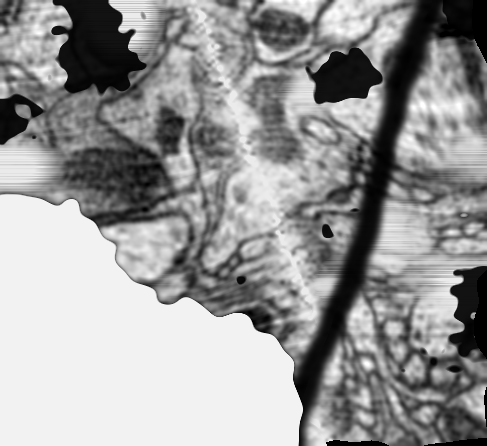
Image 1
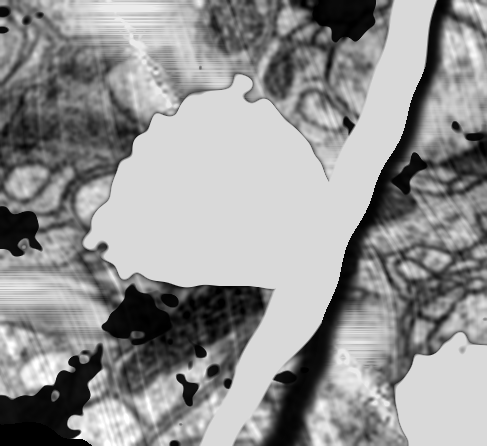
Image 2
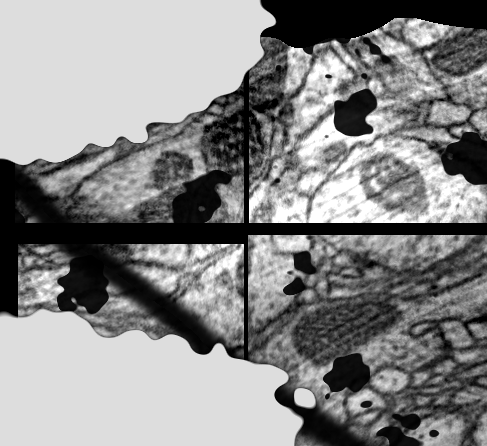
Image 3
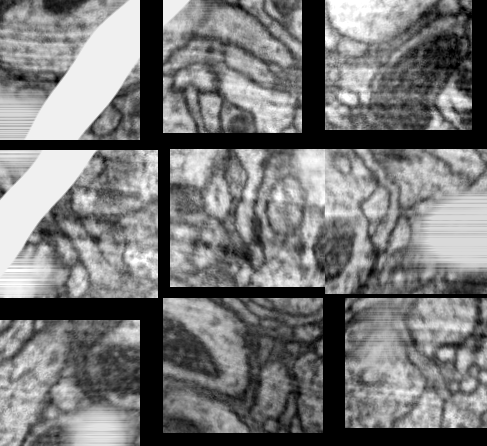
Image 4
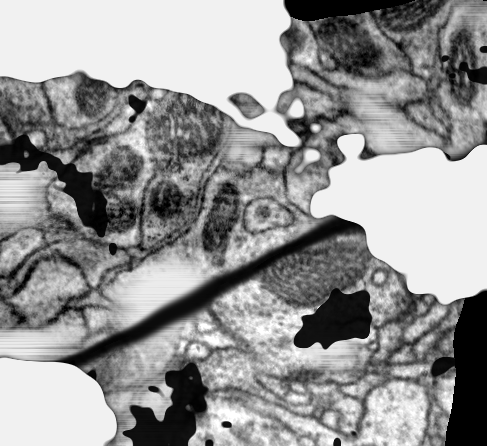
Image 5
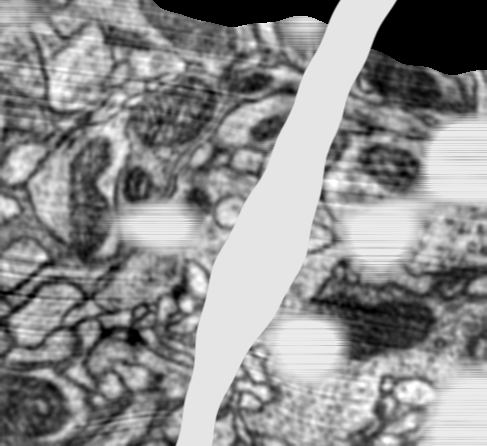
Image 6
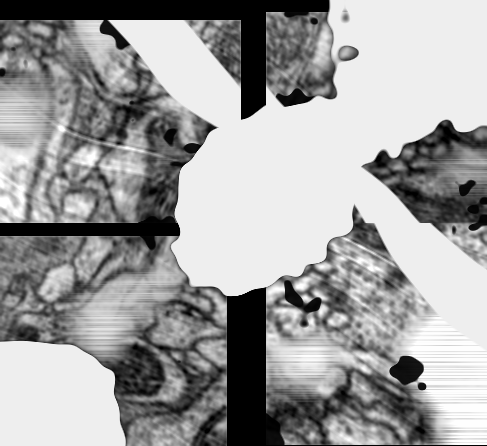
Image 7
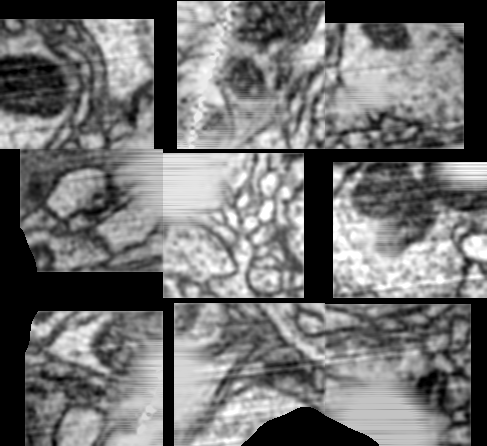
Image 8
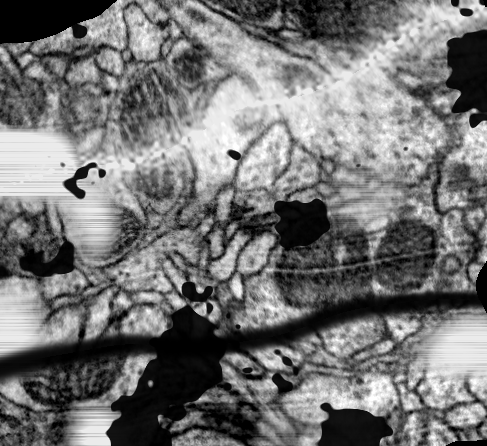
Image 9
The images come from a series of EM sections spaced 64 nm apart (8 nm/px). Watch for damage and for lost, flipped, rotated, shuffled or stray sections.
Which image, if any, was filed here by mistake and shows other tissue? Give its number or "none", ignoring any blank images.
4

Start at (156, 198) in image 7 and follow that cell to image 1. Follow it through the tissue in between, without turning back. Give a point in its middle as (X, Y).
(167, 103)

